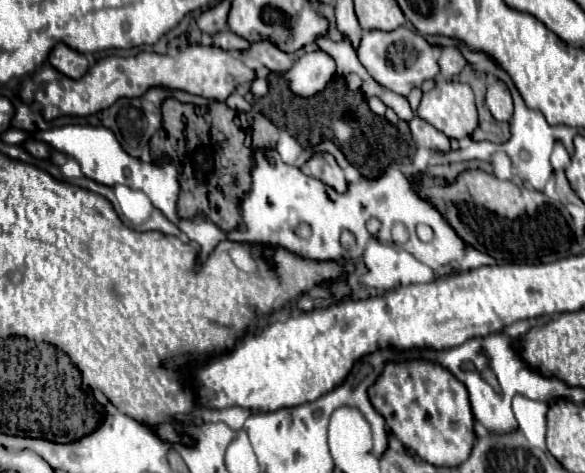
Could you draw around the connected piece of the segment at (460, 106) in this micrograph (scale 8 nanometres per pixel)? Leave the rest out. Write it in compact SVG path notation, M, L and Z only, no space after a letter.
M436 81L436 87L424 93L416 113L450 139L462 139L478 125L474 93L470 85L458 81Z

